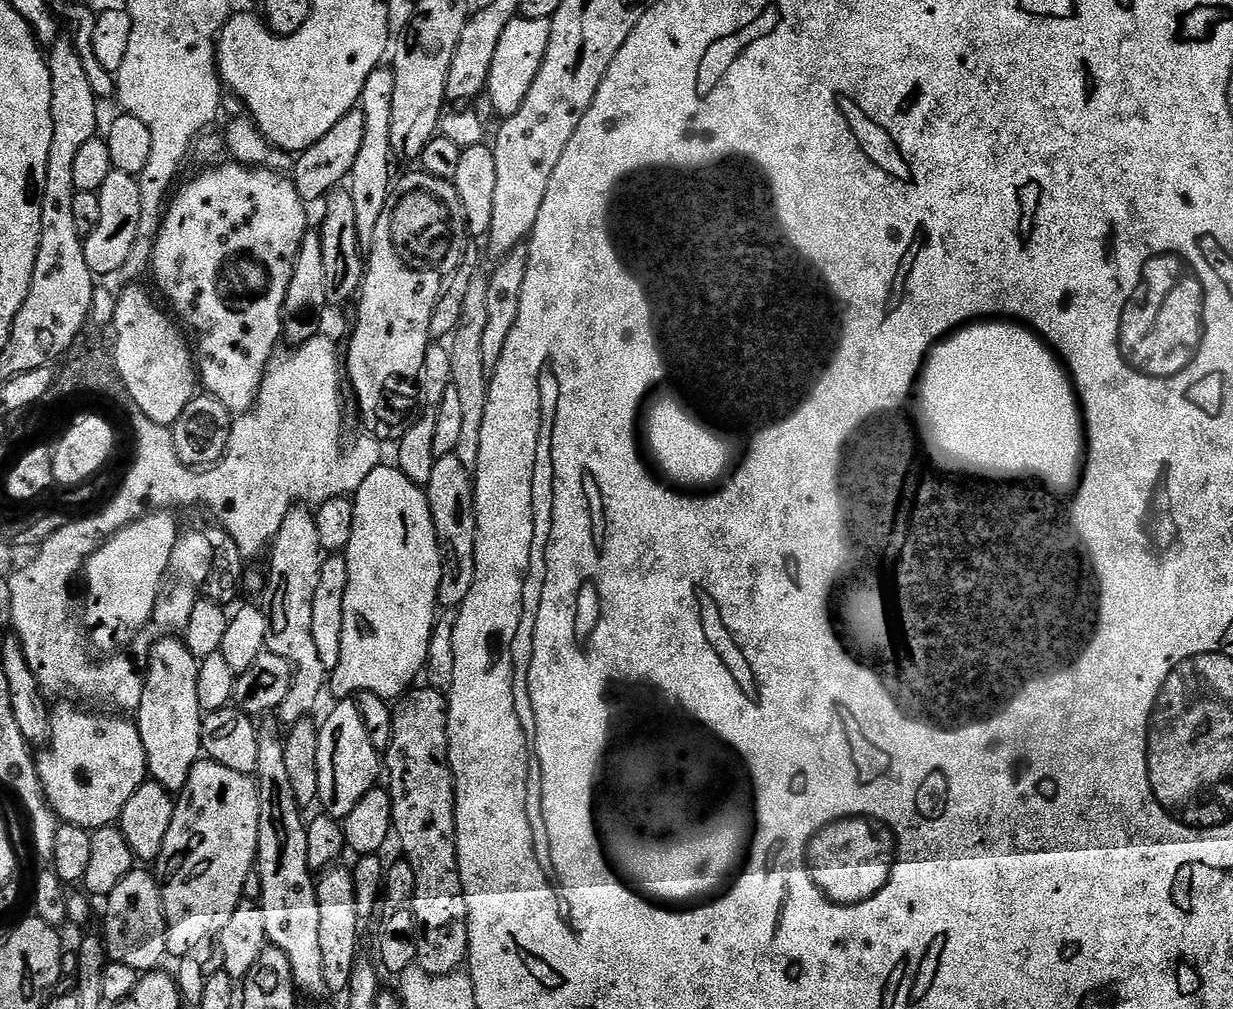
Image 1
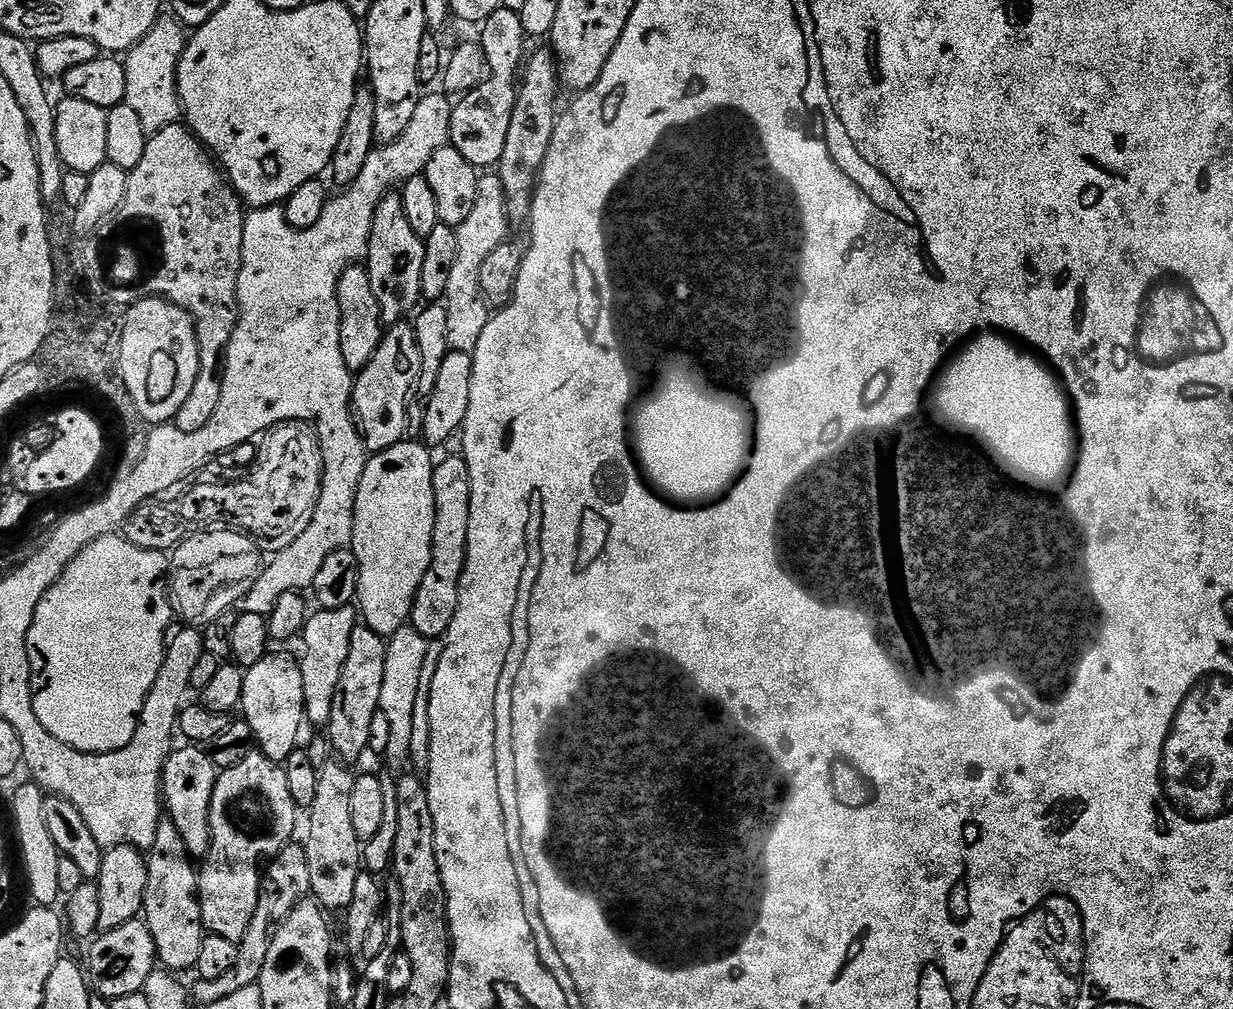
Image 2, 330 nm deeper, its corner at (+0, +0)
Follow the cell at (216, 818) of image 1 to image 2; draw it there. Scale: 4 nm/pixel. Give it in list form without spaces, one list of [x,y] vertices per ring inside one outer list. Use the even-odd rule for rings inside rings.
[[[200,746],[177,747],[164,764],[162,800],[167,815],[178,826],[186,850],[194,858],[203,858],[210,850],[210,800],[214,794],[218,769],[211,755]]]

